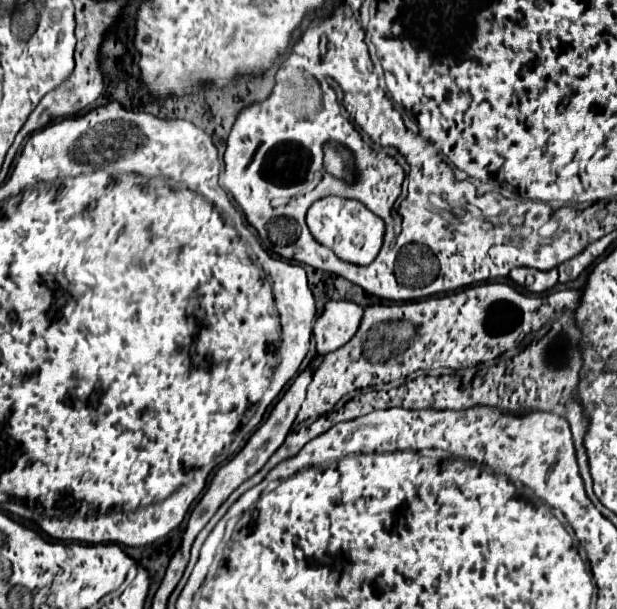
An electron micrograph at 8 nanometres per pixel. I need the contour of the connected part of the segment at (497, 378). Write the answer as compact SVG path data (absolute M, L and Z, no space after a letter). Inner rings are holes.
M488 282L464 288L462 292L418 302L364 306L358 332L342 348L328 352L322 366L318 366L314 372L306 400L284 444L272 454L260 472L256 472L228 496L228 500L198 534L192 546L194 562L206 536L226 514L226 510L248 488L262 482L276 464L296 456L306 442L330 430L338 422L356 420L374 410L388 410L394 406L406 410L468 410L472 406L492 406L508 414L528 414L540 410L562 416L570 422L580 474L590 496L592 480L584 448L588 414L578 398L574 398L574 382L580 382L582 370L582 330L574 320L580 300L582 290L526 296L516 292L516 288L506 282ZM540 328L544 328L544 334L520 348L518 354L518 344ZM474 376L482 378L478 388L472 386Z

